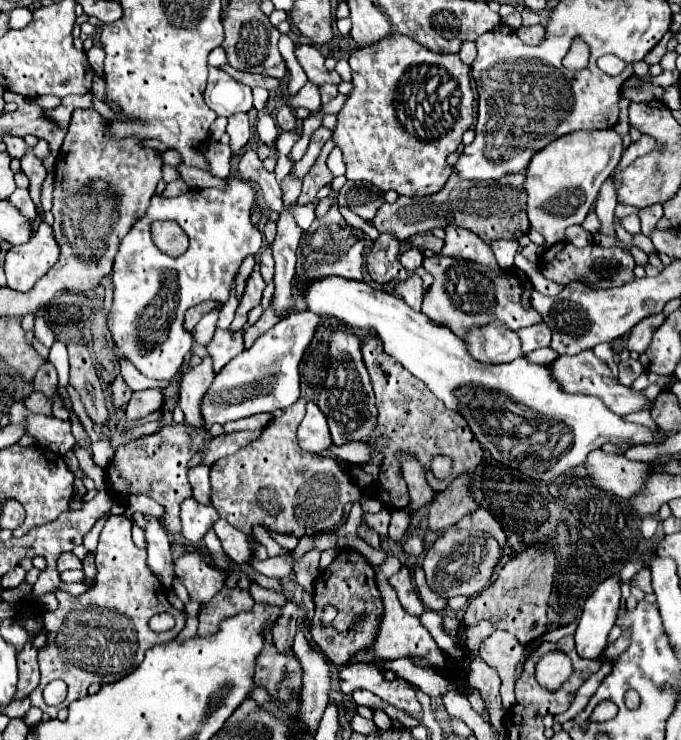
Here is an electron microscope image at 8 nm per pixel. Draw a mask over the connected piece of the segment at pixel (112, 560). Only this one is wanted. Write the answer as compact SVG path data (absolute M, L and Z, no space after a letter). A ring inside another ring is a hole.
M110 514L104 524L96 549L98 576L92 590L82 596L70 596L68 592L56 592L58 608L54 612L36 608L36 614L46 632L46 646L38 652L42 666L42 680L30 694L32 706L38 706L50 718L56 718L60 708L70 702L84 698L90 684L112 684L130 672L134 672L148 648L174 640L184 628L186 616L168 602L168 592L152 576L146 564L146 552L136 548L132 542L132 520L124 514ZM168 612L176 618L176 626L168 632L154 634L148 628L148 620L154 614ZM60 678L68 684L68 696L58 706L46 706L42 690L48 682Z

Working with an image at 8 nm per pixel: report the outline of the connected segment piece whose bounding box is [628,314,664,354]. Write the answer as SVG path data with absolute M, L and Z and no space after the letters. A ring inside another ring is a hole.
M656 314L656 316L648 316L644 318L640 324L636 324L630 330L630 340L628 340L628 350L632 352L646 352L650 342L652 342L652 334L656 332L656 328L664 322L664 314Z

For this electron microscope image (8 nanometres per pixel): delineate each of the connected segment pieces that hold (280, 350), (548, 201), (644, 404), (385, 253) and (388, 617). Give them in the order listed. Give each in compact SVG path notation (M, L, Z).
M310 310L290 312L266 334L262 334L252 348L230 360L220 374L216 374L212 386L200 402L202 418L206 426L234 422L260 412L274 412L292 406L300 396L300 372L298 366L306 348L310 346L320 316Z
M614 128L572 132L548 144L544 152L536 152L532 164L528 164L524 188L528 192L530 226L544 236L548 246L564 242L568 226L582 224L598 196L600 186L608 180L608 176L612 176L622 154L622 136Z
M592 350L588 352L580 352L576 356L558 356L552 364L548 364L550 372L552 372L552 378L560 384L560 388L568 394L588 394L588 396L598 396L614 414L618 416L624 416L624 414L630 414L630 412L636 412L636 410L642 410L642 408L650 408L650 402L640 396L640 392L632 392L630 388L622 386L614 374L610 372L608 366L604 366L602 360L598 360L594 356Z
M380 234L374 242L372 254L366 256L366 268L374 282L386 284L388 280L406 278L406 270L402 268L400 260L400 240L394 234Z
M376 572L376 584L380 586L380 594L382 594L382 602L384 612L380 618L380 628L378 628L378 636L374 640L374 644L370 648L364 650L364 656L368 660L396 660L396 658L408 658L408 660L426 660L432 668L446 672L450 658L438 648L438 644L434 642L432 634L420 624L420 620L416 616L410 616L397 598L396 592L388 582L382 572Z

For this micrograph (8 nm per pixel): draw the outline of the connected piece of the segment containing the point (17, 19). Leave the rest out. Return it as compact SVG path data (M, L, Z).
M16 8L9 13L9 26L11 29L22 29L32 19L32 13L28 8Z

